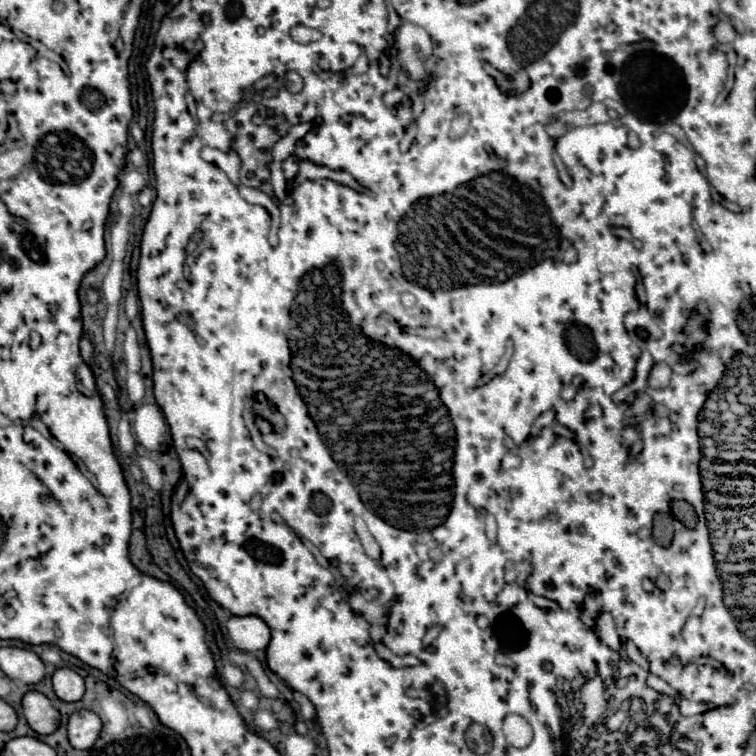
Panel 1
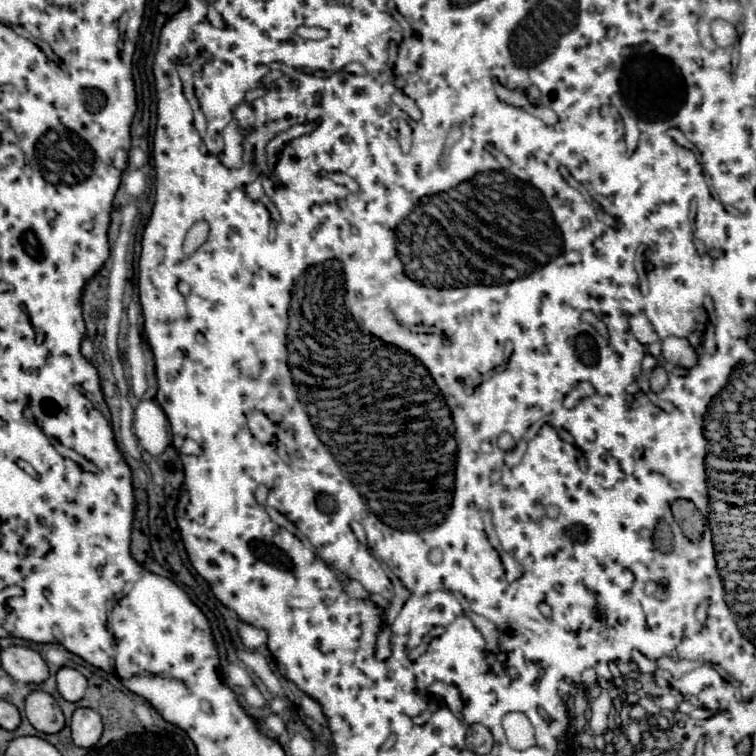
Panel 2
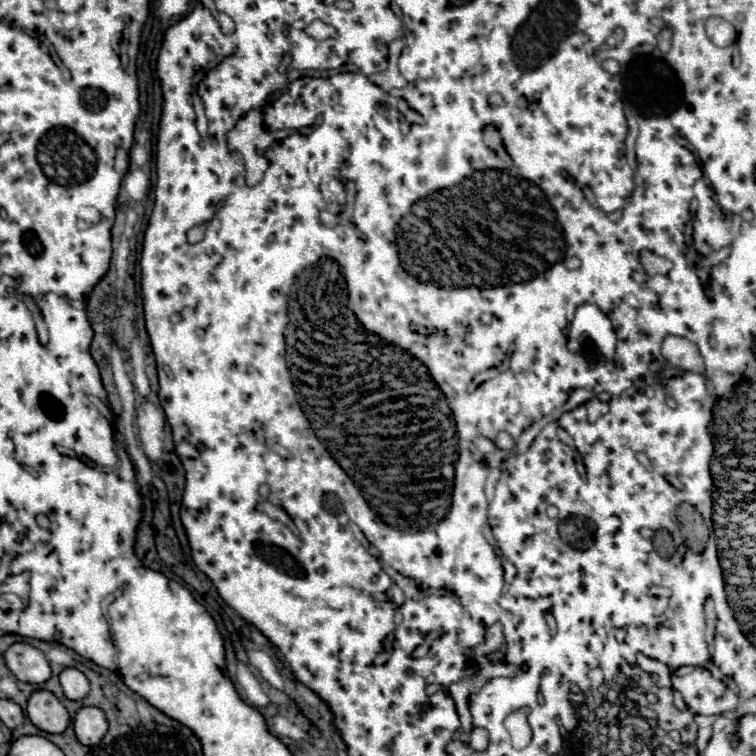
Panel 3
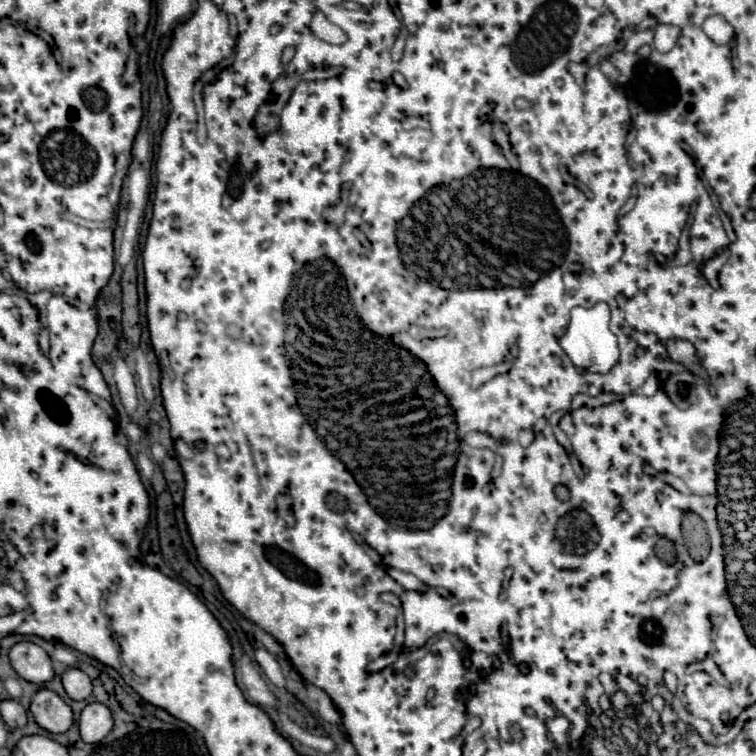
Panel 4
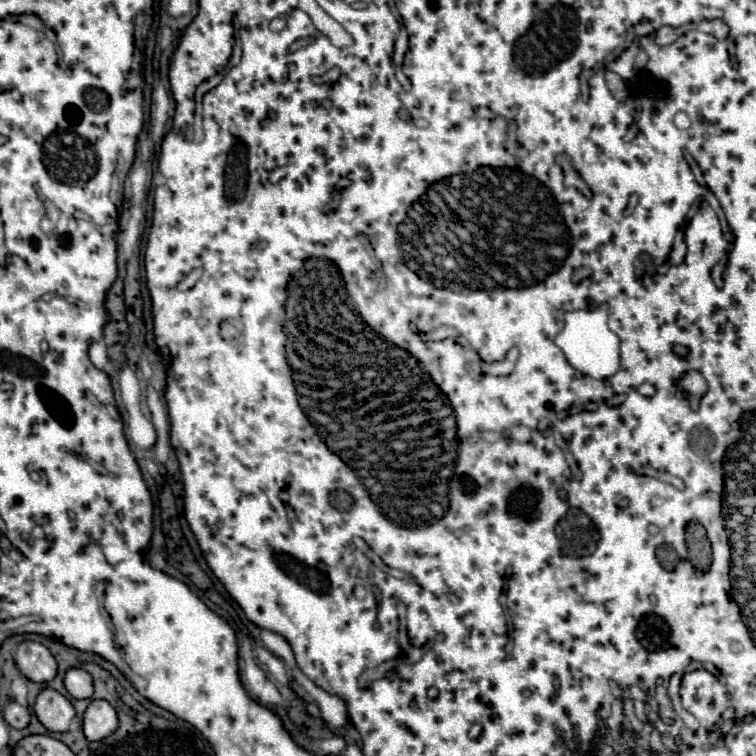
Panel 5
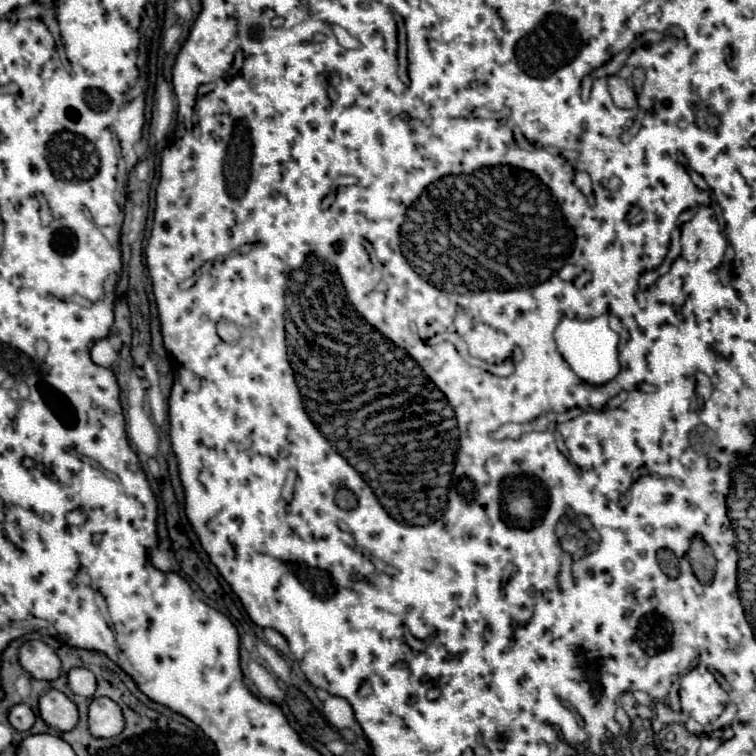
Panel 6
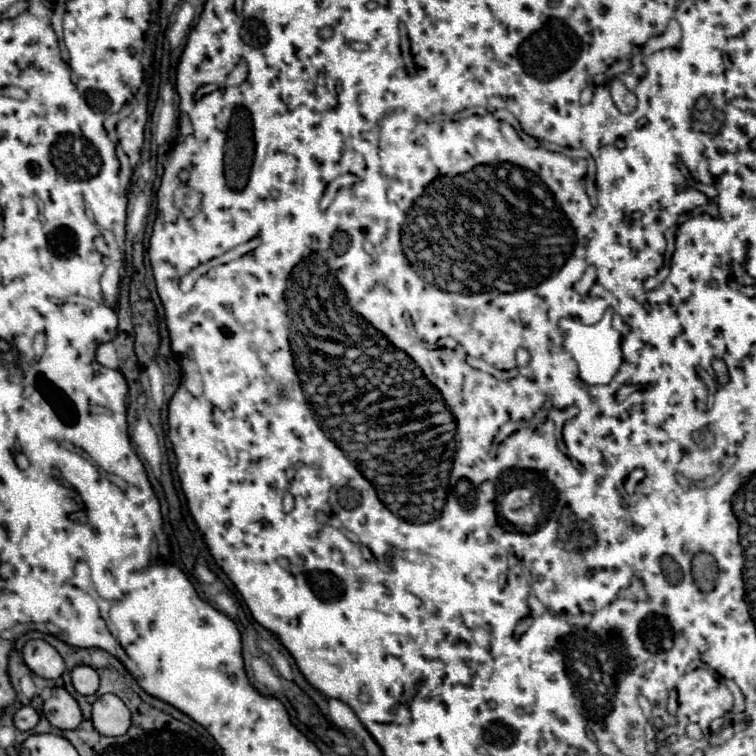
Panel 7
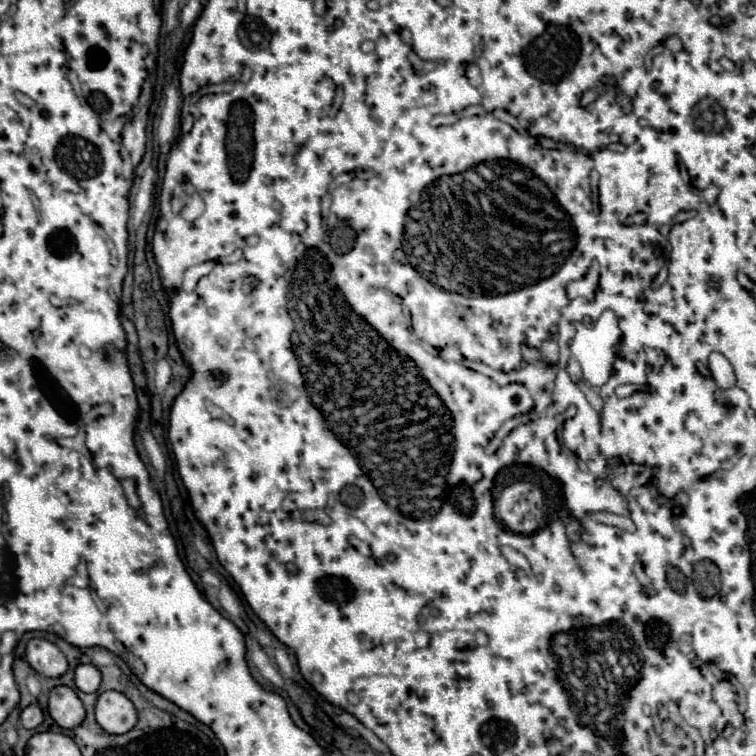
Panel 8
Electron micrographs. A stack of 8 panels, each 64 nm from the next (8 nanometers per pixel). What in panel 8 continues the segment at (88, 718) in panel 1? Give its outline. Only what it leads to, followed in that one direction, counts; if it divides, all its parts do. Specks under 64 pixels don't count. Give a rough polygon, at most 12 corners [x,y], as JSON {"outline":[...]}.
{"outline":[[108,690],[98,696],[96,720],[108,734],[136,726],[128,696]]}

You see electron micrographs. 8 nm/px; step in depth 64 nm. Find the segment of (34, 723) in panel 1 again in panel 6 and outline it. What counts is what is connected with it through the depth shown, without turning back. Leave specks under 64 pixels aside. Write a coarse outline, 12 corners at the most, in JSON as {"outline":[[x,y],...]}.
{"outline":[[60,690],[40,698],[40,716],[52,728],[72,730],[78,708]]}

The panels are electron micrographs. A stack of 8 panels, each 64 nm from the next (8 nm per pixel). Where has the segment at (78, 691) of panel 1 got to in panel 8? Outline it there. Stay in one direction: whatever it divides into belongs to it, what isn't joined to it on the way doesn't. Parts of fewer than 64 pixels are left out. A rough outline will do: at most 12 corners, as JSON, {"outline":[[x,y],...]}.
{"outline":[[92,664],[76,668],[76,686],[96,692],[100,670]]}

